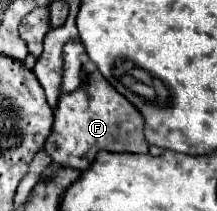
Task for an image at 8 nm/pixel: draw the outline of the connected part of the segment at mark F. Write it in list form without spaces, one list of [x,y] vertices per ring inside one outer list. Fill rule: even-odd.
[[[93,72],[77,90],[63,92],[59,96],[55,124],[49,138],[45,140],[43,150],[51,158],[51,164],[75,170],[85,170],[99,150],[145,154],[149,152],[149,142],[145,138],[145,118],[123,94],[105,82],[101,72]]]

